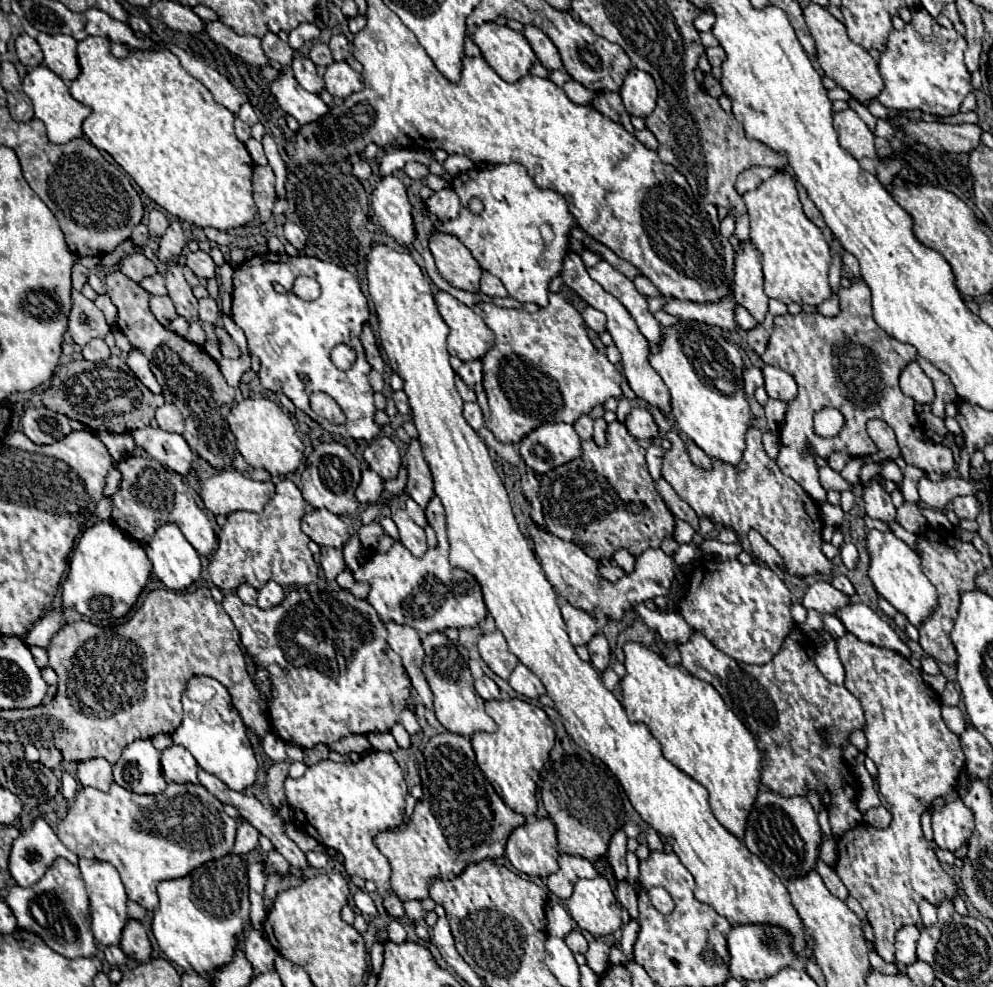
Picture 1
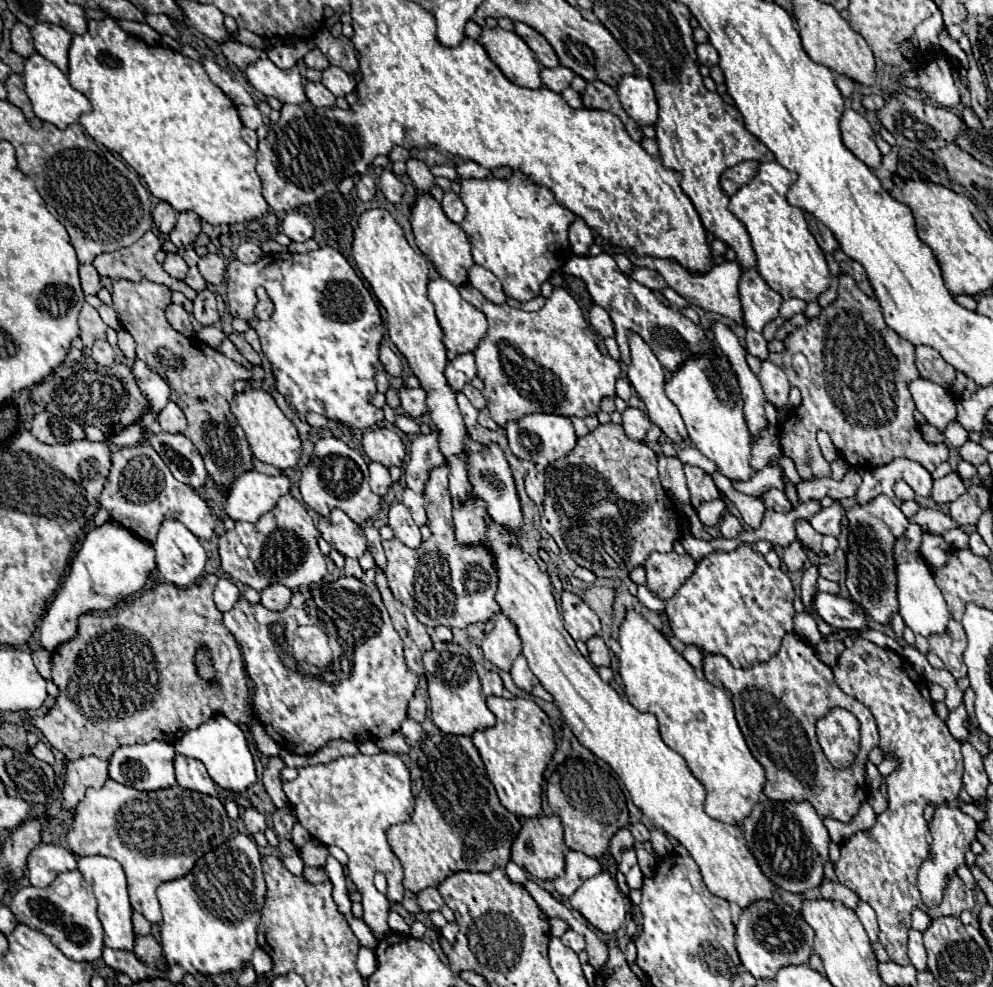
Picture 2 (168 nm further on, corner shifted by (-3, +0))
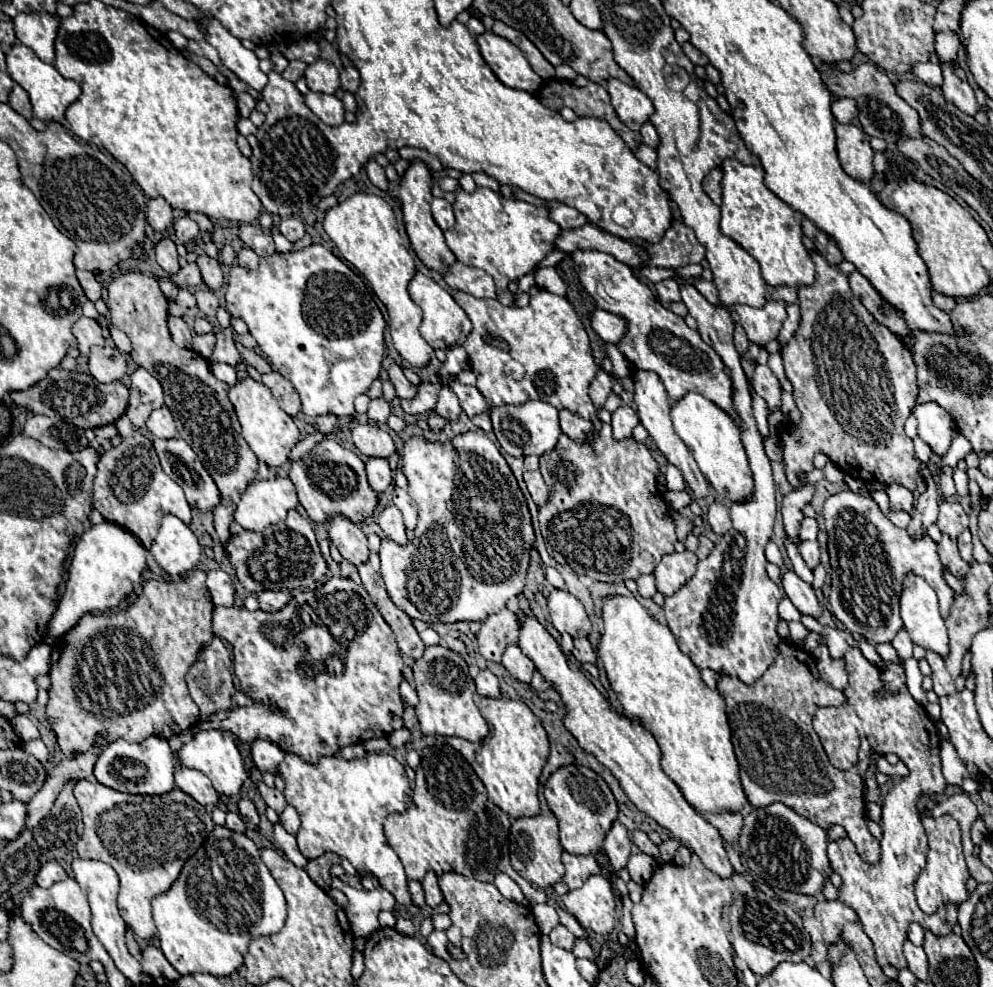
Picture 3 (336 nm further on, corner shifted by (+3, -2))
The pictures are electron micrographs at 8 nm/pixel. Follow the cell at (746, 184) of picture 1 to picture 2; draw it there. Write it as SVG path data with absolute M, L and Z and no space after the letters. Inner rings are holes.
M741 162L733 168L727 168L723 174L721 174L721 188L727 196L733 196L743 184L747 184L753 176L755 176L755 170L757 170L757 162Z

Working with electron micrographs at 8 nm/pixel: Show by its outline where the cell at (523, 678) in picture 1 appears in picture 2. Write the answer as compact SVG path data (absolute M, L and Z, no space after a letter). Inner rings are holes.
M519 654L517 660L513 662L513 666L511 666L511 678L513 678L513 682L515 682L519 688L523 688L525 692L531 692L533 686L539 682L537 676L529 670L527 660L525 660L523 654Z

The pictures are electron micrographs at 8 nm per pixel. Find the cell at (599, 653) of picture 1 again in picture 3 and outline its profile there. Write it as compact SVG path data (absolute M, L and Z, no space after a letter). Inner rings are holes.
M575 638L573 656L575 656L579 662L589 662L589 664L595 664L595 662L597 662L597 654L593 652L593 648L591 648L591 644L589 644L587 638Z

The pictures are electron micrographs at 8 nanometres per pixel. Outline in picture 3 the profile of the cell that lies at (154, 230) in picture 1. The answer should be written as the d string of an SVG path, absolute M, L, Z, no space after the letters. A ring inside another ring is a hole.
M157 196L147 202L147 222L155 232L165 232L173 224L173 208L165 202L165 198Z

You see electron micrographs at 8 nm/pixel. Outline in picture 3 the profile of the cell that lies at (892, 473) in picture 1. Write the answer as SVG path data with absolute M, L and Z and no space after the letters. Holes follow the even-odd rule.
M891 484L887 486L887 496L891 500L891 506L897 508L897 510L905 510L905 512L911 512L913 510L913 492L907 490L905 486L901 484Z

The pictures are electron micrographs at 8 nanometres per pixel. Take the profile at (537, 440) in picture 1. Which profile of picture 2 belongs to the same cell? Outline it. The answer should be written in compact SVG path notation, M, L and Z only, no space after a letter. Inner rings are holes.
M529 414L529 416L523 416L521 420L515 420L515 422L509 422L505 426L505 432L507 432L507 440L509 440L509 448L511 452L521 458L521 460L531 460L535 462L537 466L547 466L563 456L567 456L575 442L577 442L577 436L575 436L575 430L573 430L573 424L569 418L565 416L557 416L557 414Z

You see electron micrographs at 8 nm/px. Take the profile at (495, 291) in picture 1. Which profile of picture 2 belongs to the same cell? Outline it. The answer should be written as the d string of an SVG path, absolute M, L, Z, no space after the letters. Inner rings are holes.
M471 266L469 268L469 278L467 282L477 288L487 300L495 302L495 304L503 304L507 300L503 288L501 288L501 282L495 278L493 272L489 272L487 268L481 268L481 266Z

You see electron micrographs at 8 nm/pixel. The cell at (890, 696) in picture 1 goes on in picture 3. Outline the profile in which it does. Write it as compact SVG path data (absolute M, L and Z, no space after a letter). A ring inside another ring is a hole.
M855 646L849 648L843 660L849 676L849 684L843 690L843 694L847 698L847 706L855 706L855 710L847 706L819 708L813 718L813 728L823 748L827 750L831 764L837 770L851 770L857 762L859 742L862 737L867 737L877 754L887 754L887 752L897 754L899 760L909 768L909 774L903 776L897 784L893 784L893 788L883 800L883 812L879 822L883 830L883 838L879 840L881 856L875 864L865 862L849 838L829 842L827 854L831 868L843 880L839 888L839 900L847 902L847 906L851 906L857 912L863 930L867 932L867 936L875 946L877 962L881 966L891 964L897 970L903 970L907 968L903 956L907 926L911 922L919 922L925 930L931 930L933 934L949 934L951 928L957 924L957 914L959 914L957 904L943 904L935 914L923 914L921 910L917 910L913 894L915 878L923 868L927 854L927 834L921 824L917 800L921 794L937 796L943 794L947 788L947 782L941 774L939 734L933 720L929 720L923 706L909 694L907 688L879 696L883 688L881 672L861 654L859 648Z

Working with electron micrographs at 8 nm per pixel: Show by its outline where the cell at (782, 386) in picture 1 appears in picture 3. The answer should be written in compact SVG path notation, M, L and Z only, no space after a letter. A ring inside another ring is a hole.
M757 364L753 372L753 388L755 392L767 402L769 410L779 410L781 408L781 386L777 376L771 372L767 364Z

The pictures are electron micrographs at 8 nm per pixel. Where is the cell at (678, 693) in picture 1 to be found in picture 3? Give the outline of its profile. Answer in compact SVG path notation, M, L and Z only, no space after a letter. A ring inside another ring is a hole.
M627 596L605 598L603 622L605 622L605 630L601 634L599 656L605 664L609 684L617 694L625 714L639 718L639 722L655 736L663 754L661 766L665 774L681 788L685 800L699 814L719 814L721 810L741 812L743 806L749 802L741 786L739 764L733 752L731 730L721 694L705 686L705 682L699 676L699 668L679 650L671 630L655 622L635 598L627 598Z

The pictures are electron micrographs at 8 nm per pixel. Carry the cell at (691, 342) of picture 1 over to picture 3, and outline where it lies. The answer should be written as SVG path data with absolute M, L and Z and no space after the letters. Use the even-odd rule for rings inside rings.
M687 392L683 398L671 404L671 420L675 432L687 444L695 462L699 464L699 470L705 474L705 478L711 482L719 496L731 502L739 502L751 494L753 478L745 448L741 444L741 434L735 420L723 408L719 408L703 394Z

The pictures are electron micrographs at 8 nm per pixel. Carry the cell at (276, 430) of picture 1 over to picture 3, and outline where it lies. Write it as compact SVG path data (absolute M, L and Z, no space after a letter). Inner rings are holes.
M243 378L239 380L231 390L229 390L229 400L235 406L237 418L243 428L243 438L247 440L249 448L255 452L259 462L265 462L267 466L283 466L289 460L291 448L299 440L299 428L291 420L289 414L285 414L279 404L275 402L273 394L269 388L261 382L255 382L253 378Z

